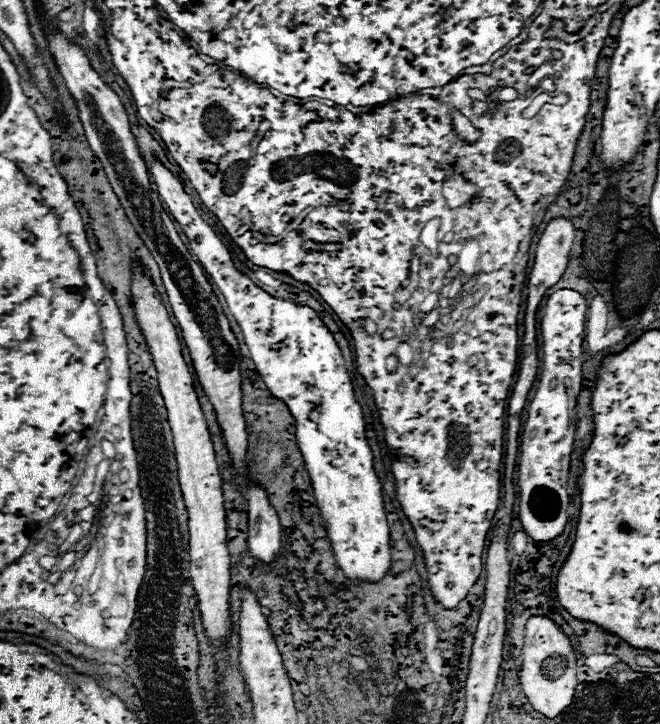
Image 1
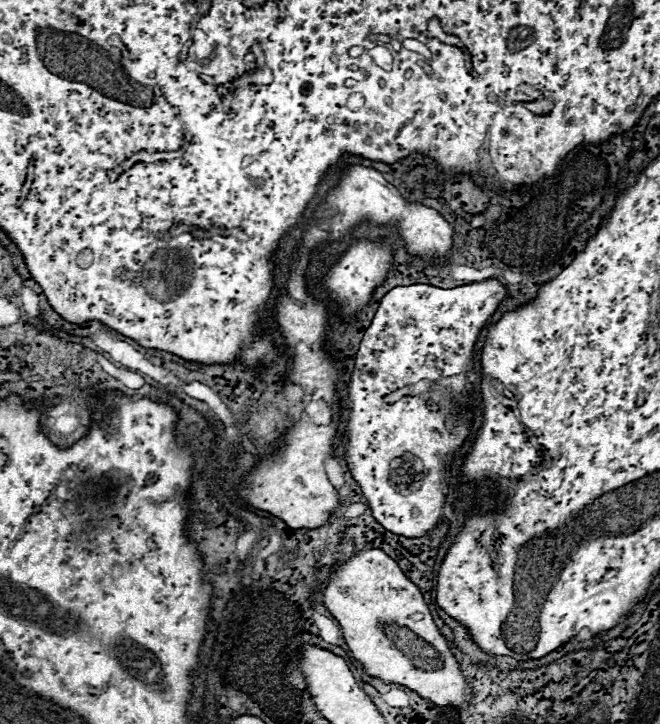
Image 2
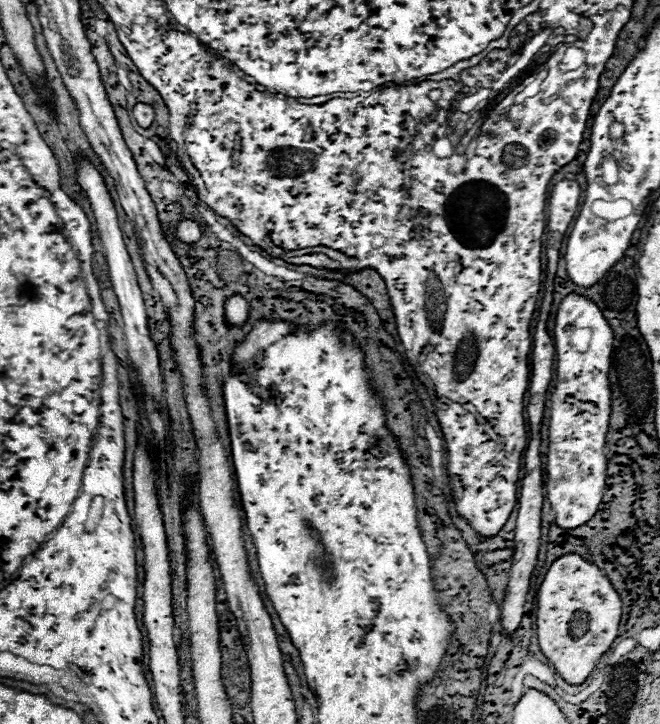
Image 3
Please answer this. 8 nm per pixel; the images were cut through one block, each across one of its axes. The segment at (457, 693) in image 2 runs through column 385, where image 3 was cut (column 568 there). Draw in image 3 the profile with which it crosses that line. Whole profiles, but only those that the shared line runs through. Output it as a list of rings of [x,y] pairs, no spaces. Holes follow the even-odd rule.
[[[570,552],[556,558],[550,566],[538,592],[536,616],[544,656],[568,684],[582,684],[618,636],[622,600],[610,578],[596,564]]]

